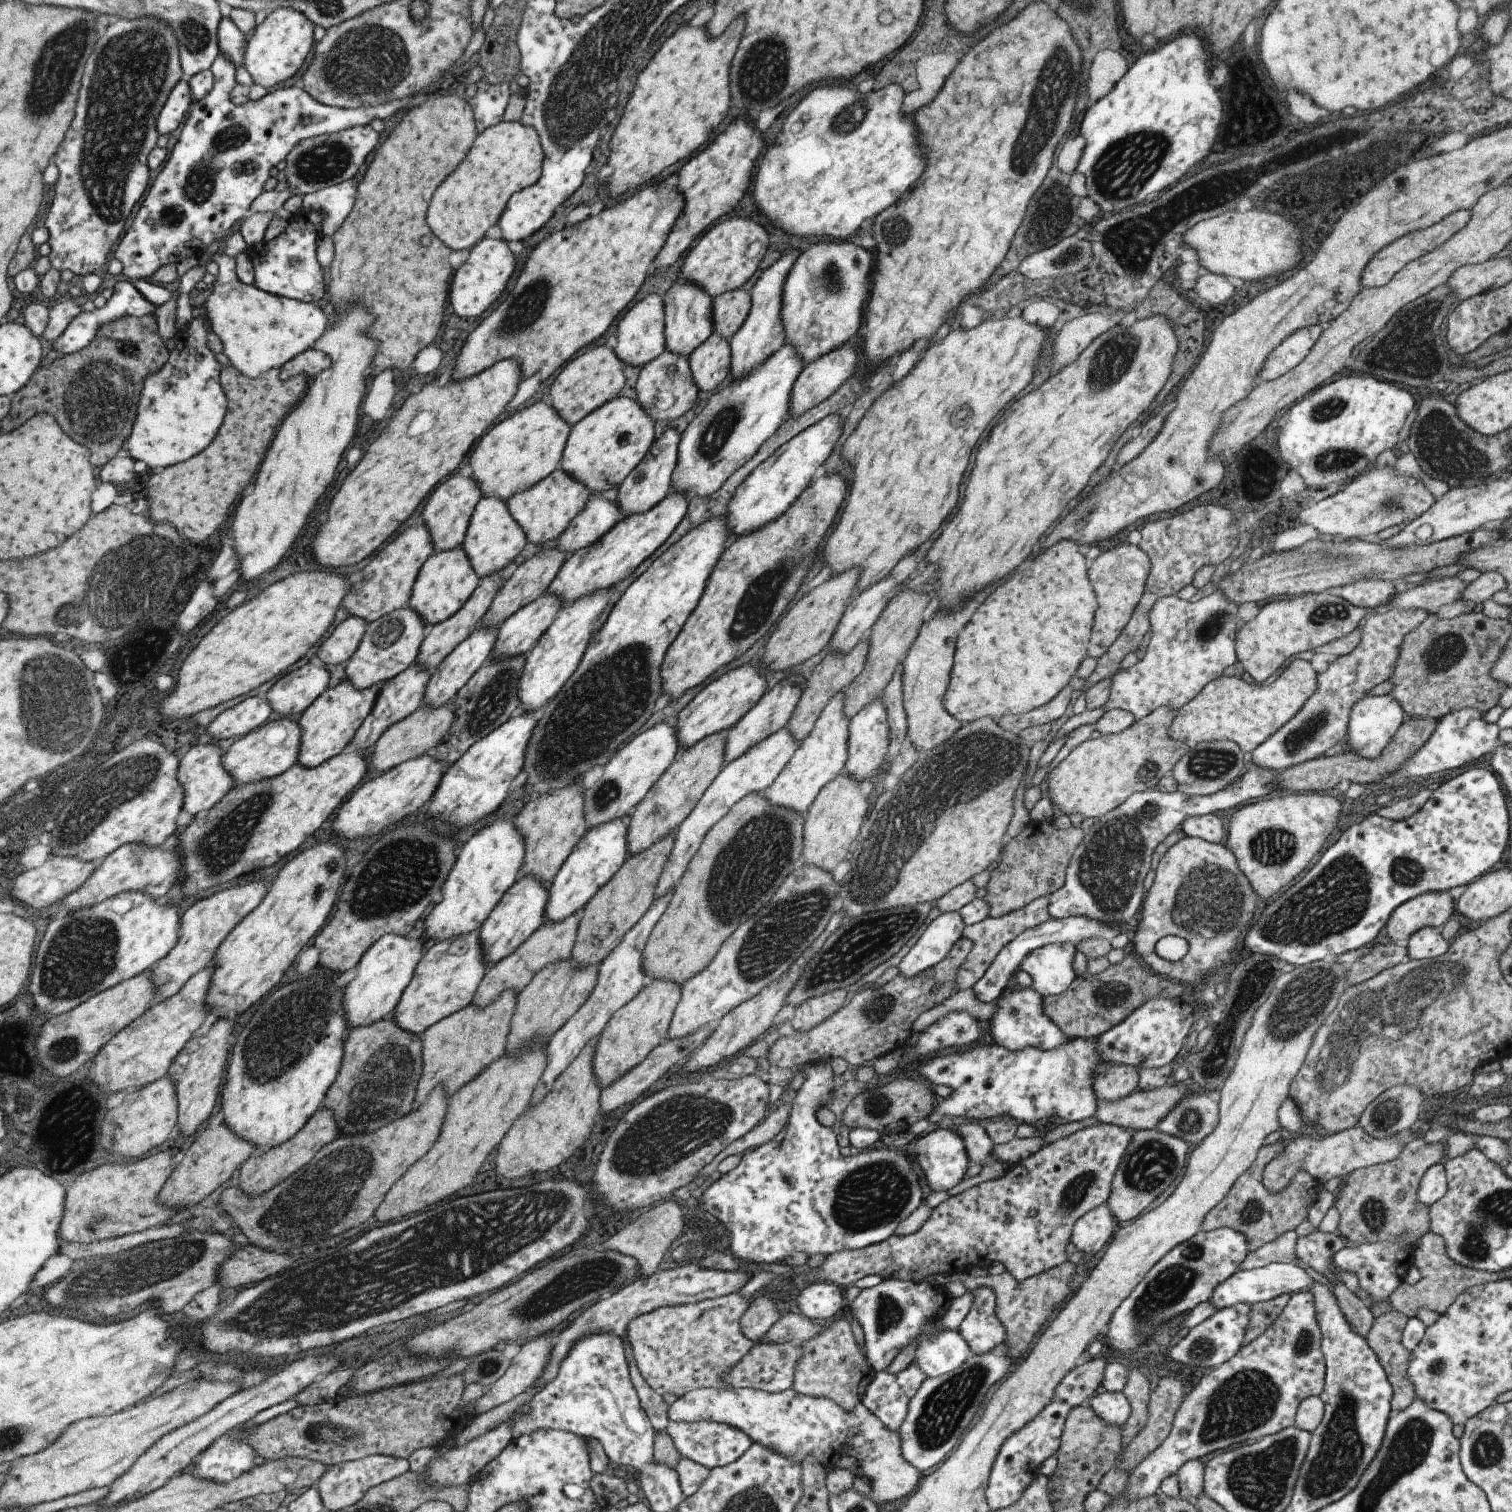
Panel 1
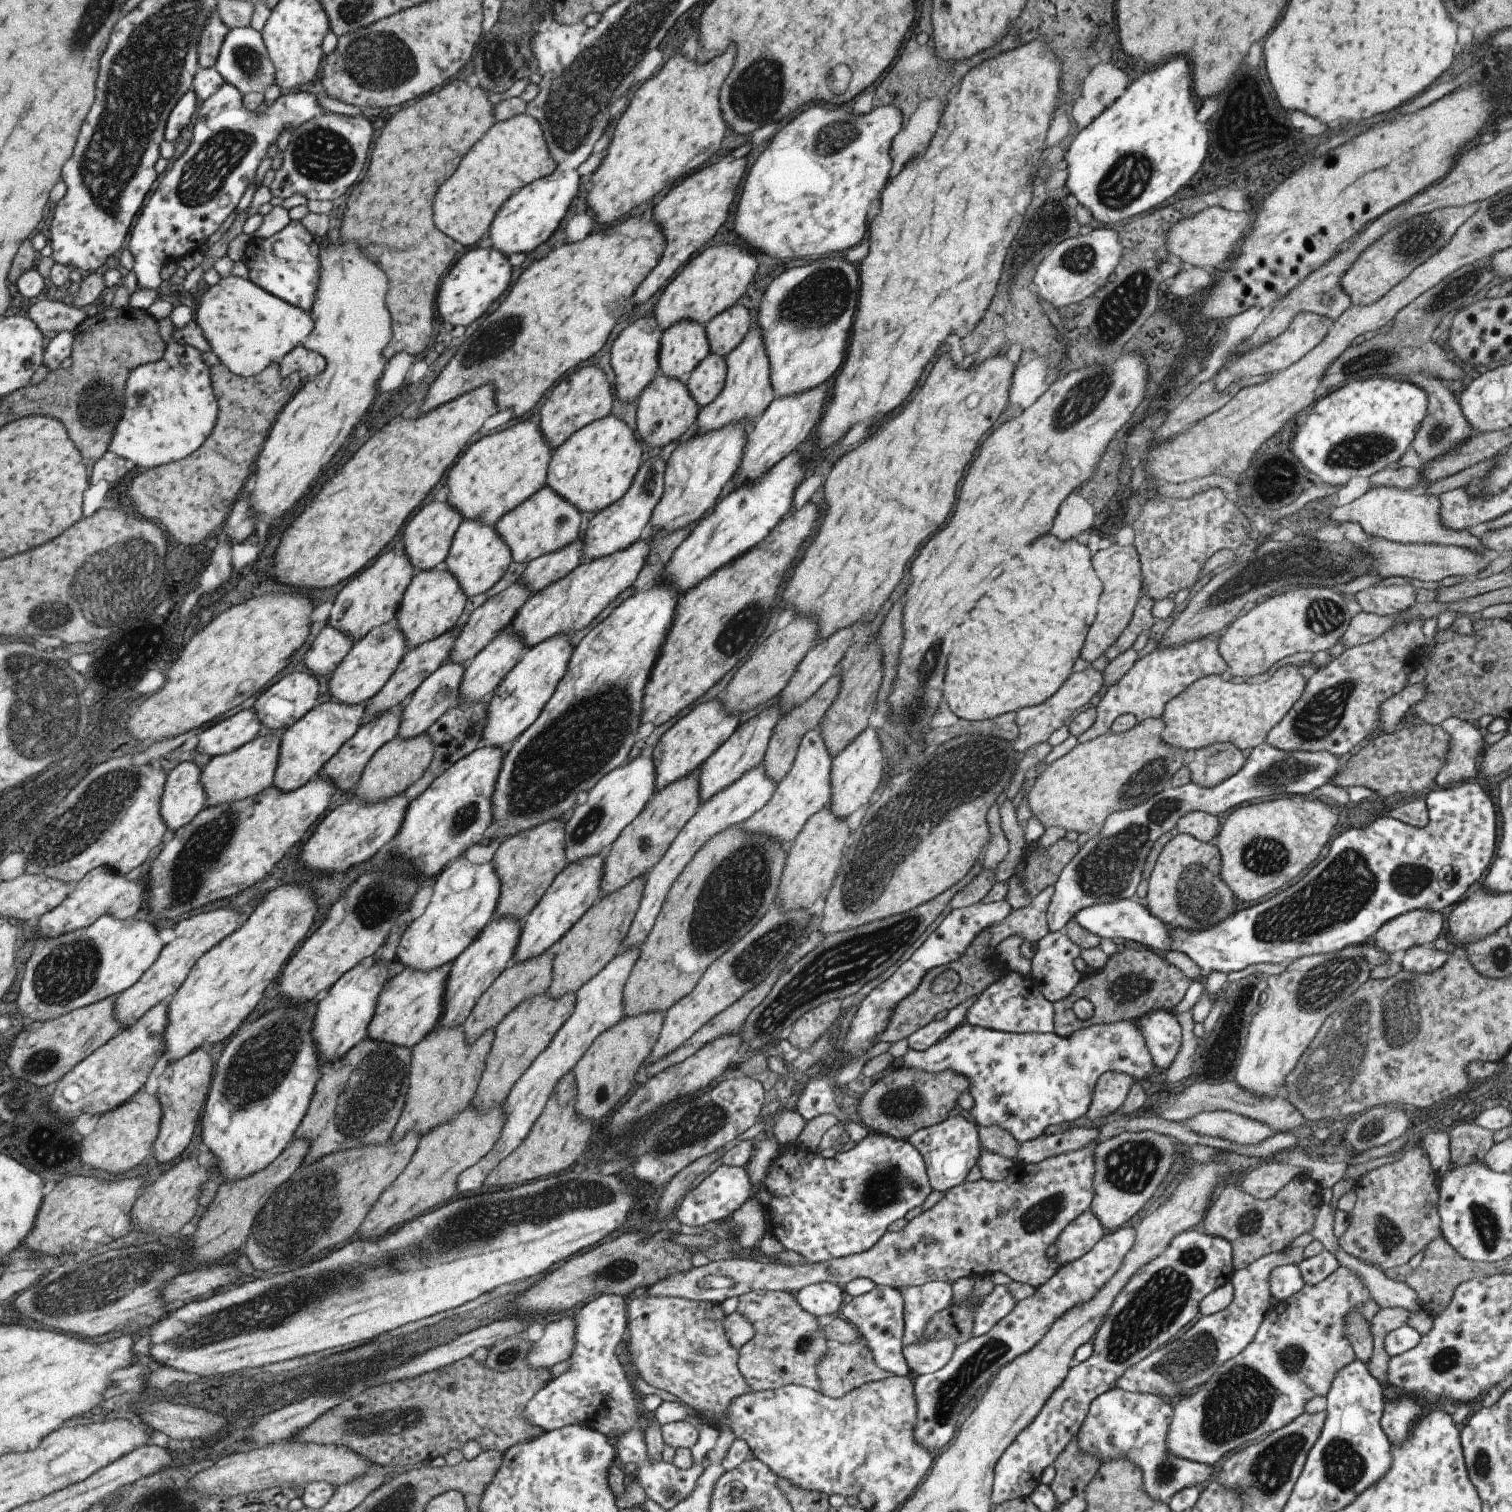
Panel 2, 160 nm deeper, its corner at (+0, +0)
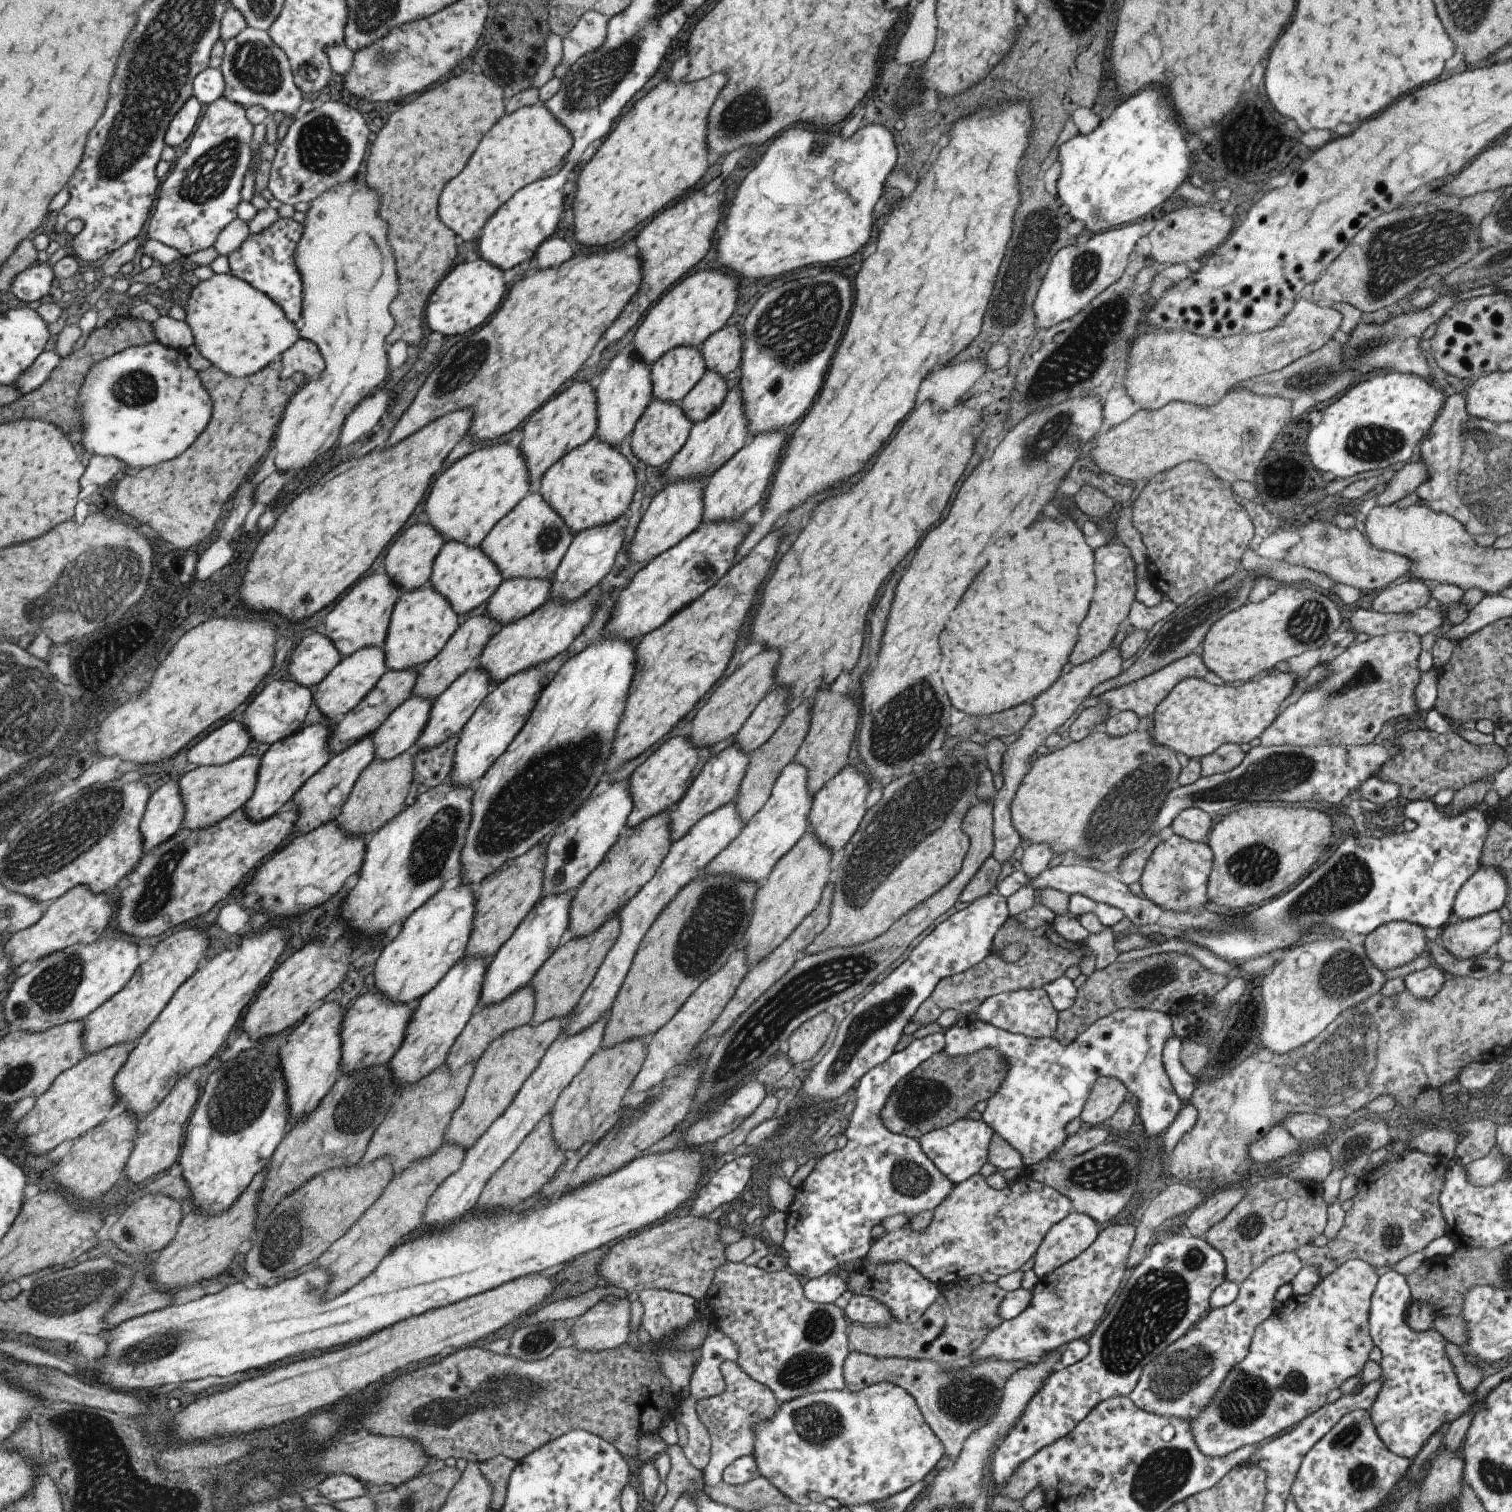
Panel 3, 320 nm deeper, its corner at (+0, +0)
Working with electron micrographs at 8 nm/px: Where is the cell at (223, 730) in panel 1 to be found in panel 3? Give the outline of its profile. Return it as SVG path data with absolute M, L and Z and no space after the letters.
M227 721L192 746L183 758L197 764L223 766L243 757L253 740L243 722Z

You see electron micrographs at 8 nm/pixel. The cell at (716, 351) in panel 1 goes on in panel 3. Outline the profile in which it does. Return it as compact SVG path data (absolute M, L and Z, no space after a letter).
M705 371L695 386L679 402L681 412L692 422L701 422L724 401L729 380L715 371Z

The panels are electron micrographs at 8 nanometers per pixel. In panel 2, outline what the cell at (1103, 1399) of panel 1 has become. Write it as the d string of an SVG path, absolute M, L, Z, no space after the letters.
M1115 1386L1096 1396L1076 1432L1076 1445L1084 1455L1097 1457L1101 1464L1125 1457L1140 1470L1145 1494L1162 1503L1178 1490L1200 1486L1211 1479L1213 1467L1175 1457L1166 1449L1165 1439L1173 1409L1155 1395L1130 1393Z

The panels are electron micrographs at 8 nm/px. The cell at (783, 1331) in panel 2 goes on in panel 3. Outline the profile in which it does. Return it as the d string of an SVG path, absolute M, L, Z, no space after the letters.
M727 1261L715 1271L713 1280L709 1285L706 1296L704 1297L704 1302L707 1304L707 1306L711 1307L710 1317L708 1318L709 1322L713 1323L713 1326L715 1326L717 1329L720 1328L721 1332L736 1344L738 1356L735 1361L739 1365L739 1368L743 1369L746 1372L746 1375L751 1378L751 1380L760 1382L762 1385L765 1385L767 1388L769 1388L773 1394L773 1397L778 1403L788 1403L790 1399L797 1398L798 1396L807 1393L840 1391L841 1389L846 1388L842 1373L842 1366L845 1357L851 1352L848 1349L848 1340L846 1337L850 1322L843 1315L843 1312L833 1303L819 1304L806 1299L806 1296L802 1291L802 1285L799 1283L798 1276L791 1270L786 1268L783 1271L765 1273L753 1265L745 1265L742 1262L734 1263Z

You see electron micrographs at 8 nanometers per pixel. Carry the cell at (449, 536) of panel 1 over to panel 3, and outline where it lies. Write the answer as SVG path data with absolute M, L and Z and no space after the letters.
M419 524L403 530L387 548L383 558L384 573L400 592L409 592L428 583L431 565L445 541L429 525Z

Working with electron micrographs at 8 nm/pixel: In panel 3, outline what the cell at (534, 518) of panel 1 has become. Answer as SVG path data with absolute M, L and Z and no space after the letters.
M537 492L524 496L503 518L500 518L479 543L480 551L498 568L502 580L525 577L547 579L559 566L571 542L573 534L559 515L540 497Z

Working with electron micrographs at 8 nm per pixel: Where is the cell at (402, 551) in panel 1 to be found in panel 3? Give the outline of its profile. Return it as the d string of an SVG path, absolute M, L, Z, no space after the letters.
M385 573L373 574L373 576L361 578L355 587L345 593L345 596L333 606L325 616L323 635L333 642L341 658L365 647L381 648L383 646L391 609L399 594L399 588Z

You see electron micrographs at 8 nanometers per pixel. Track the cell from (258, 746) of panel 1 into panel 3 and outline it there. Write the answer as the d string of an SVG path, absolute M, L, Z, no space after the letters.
M246 755L223 766L205 765L197 767L179 778L180 793L187 803L187 813L184 824L192 831L208 829L236 810L255 794L256 784L259 781L260 762L263 756Z

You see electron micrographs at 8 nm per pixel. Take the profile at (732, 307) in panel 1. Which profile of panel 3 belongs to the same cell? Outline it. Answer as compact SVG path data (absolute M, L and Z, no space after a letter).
M726 324L710 334L697 350L705 361L704 367L707 371L715 371L727 380L736 375L742 353L742 342L737 328L729 328Z

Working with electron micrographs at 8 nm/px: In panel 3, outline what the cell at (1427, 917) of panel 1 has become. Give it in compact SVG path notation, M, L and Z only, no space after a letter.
M1391 921L1365 935L1364 951L1369 962L1383 972L1415 960L1427 948L1426 940L1430 935L1419 925Z

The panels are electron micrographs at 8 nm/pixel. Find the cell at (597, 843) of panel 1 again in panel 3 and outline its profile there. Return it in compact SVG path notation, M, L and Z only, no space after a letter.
M572 892L550 895L539 900L525 915L513 934L489 960L487 969L484 970L478 1007L496 1005L516 990L527 986L536 970L564 940L567 934L568 908L571 901Z

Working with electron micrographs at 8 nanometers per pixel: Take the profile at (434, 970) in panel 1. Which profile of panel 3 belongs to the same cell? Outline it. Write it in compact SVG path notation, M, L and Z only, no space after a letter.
M378 991L360 995L347 1010L343 1020L340 1038L343 1040L340 1066L343 1074L360 1071L377 1065L387 1065L392 1054L400 1047L404 1038L405 1025L412 1018L415 1003L393 1003L385 999Z

